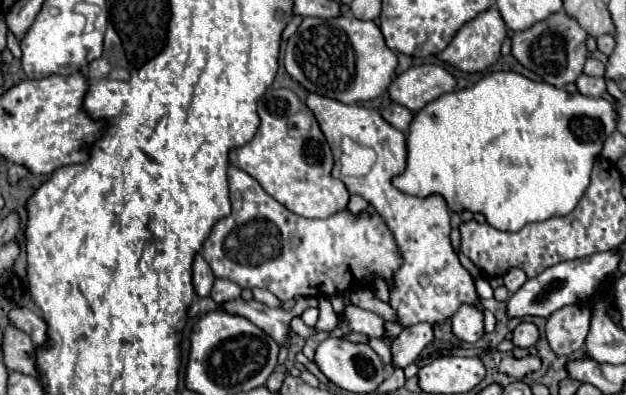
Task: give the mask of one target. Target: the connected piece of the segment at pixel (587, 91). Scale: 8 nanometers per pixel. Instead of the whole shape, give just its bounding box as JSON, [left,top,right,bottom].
[576,73,606,97]

